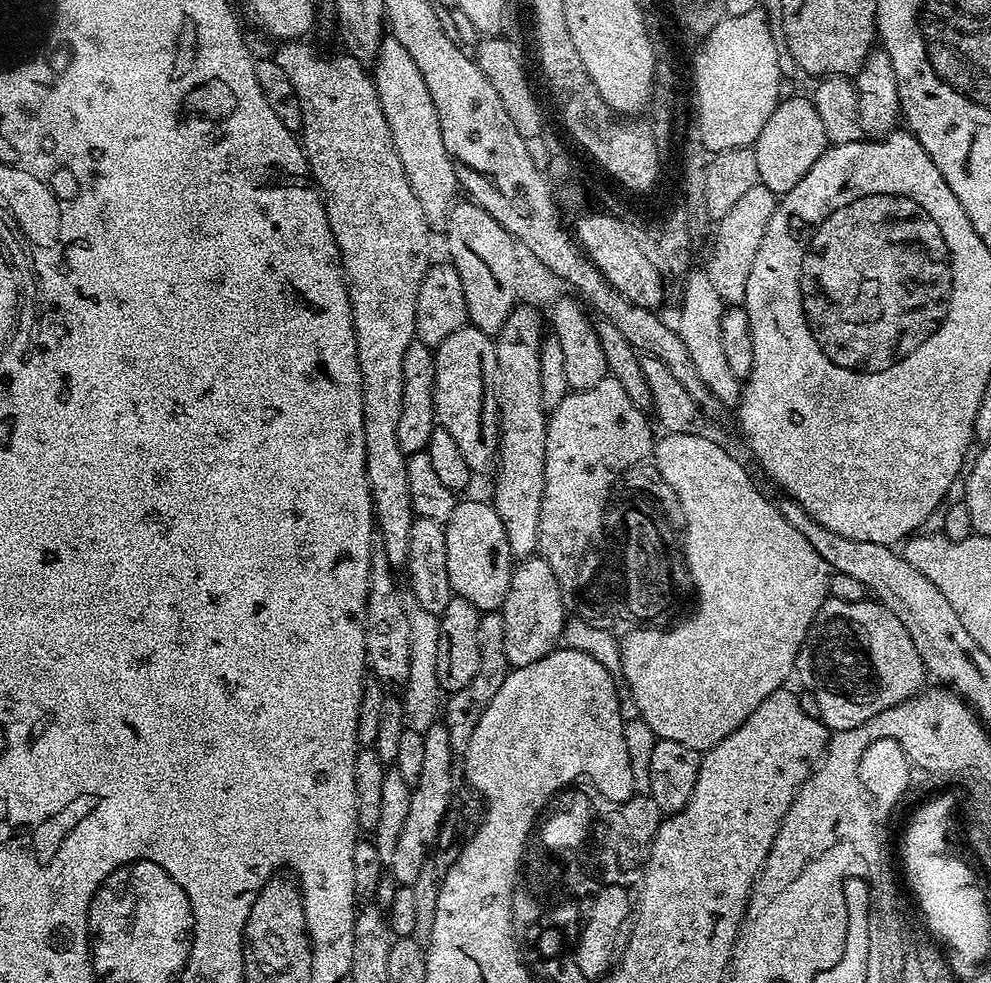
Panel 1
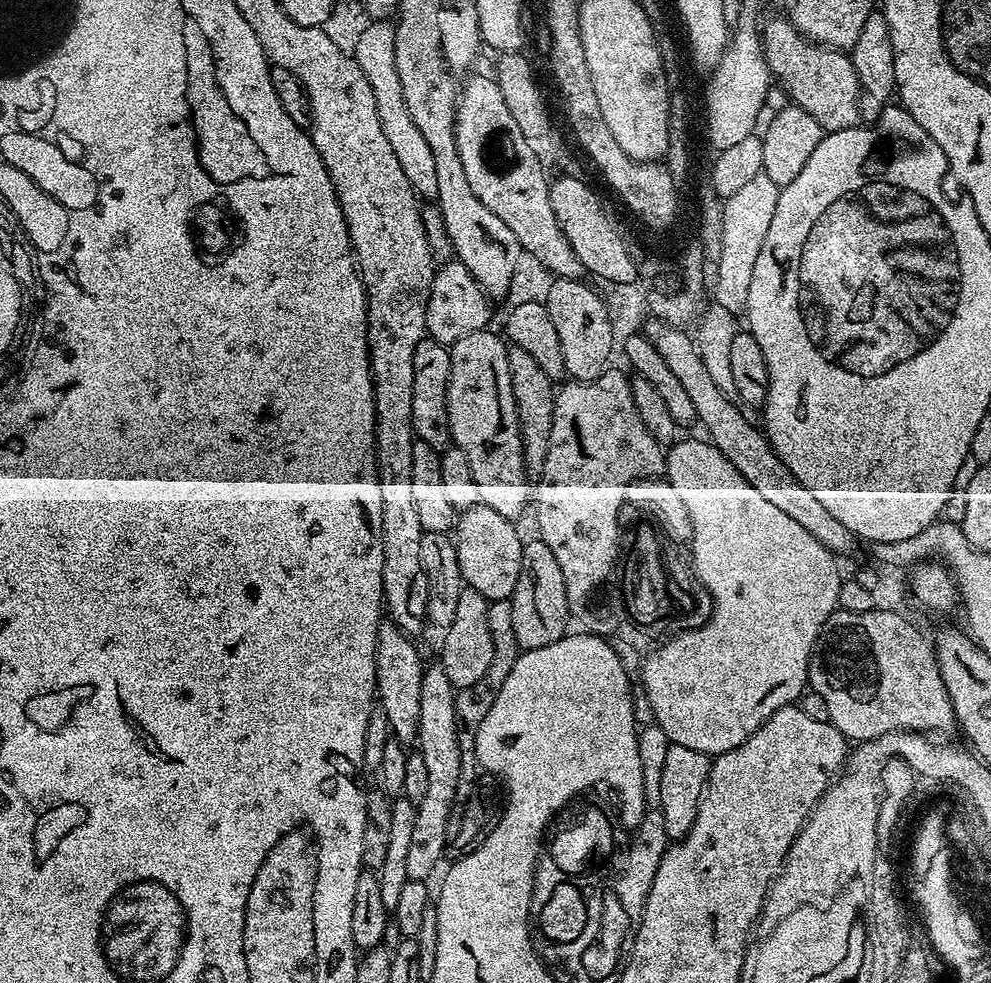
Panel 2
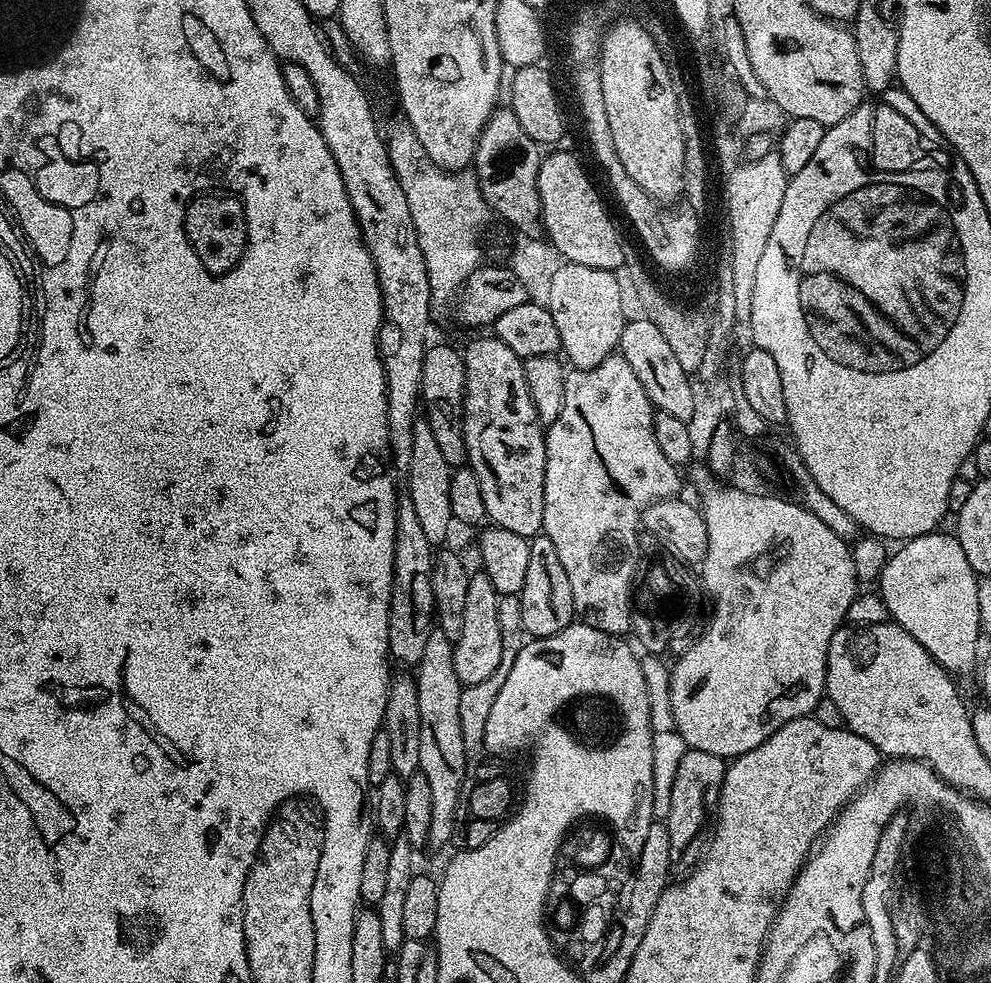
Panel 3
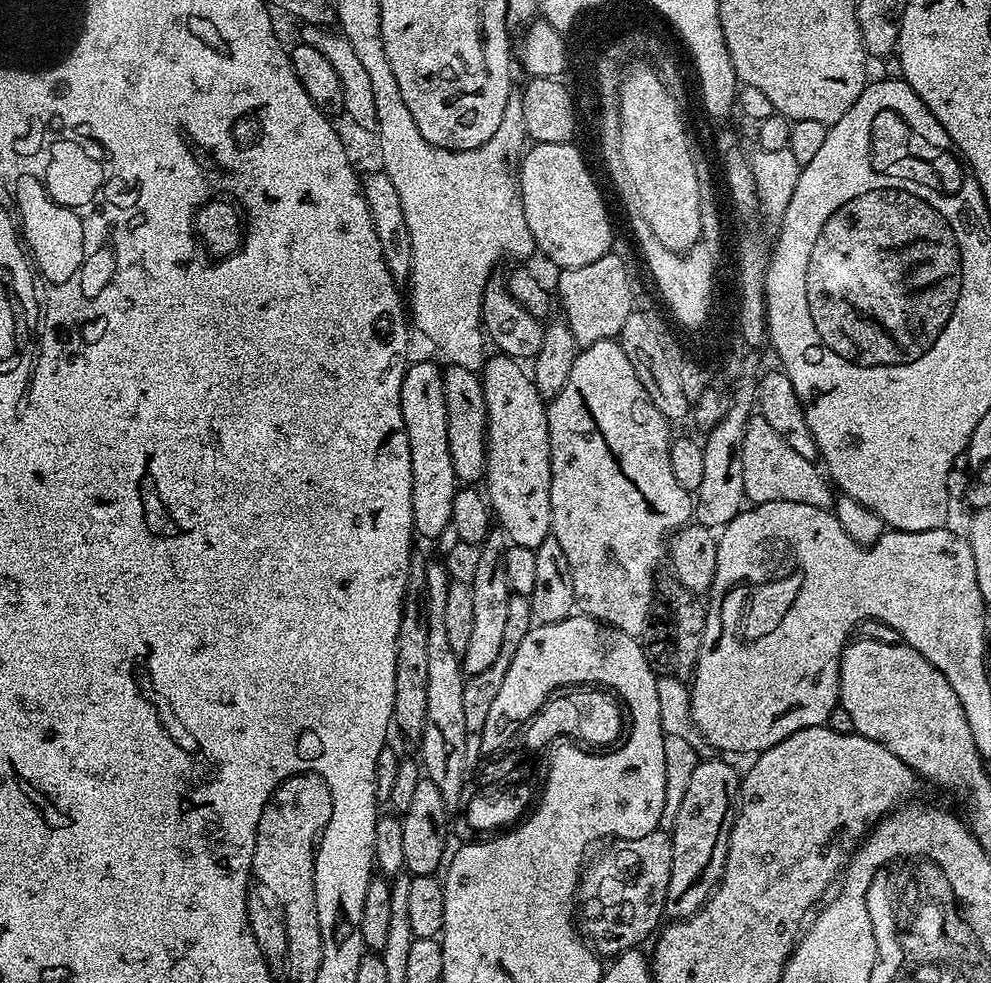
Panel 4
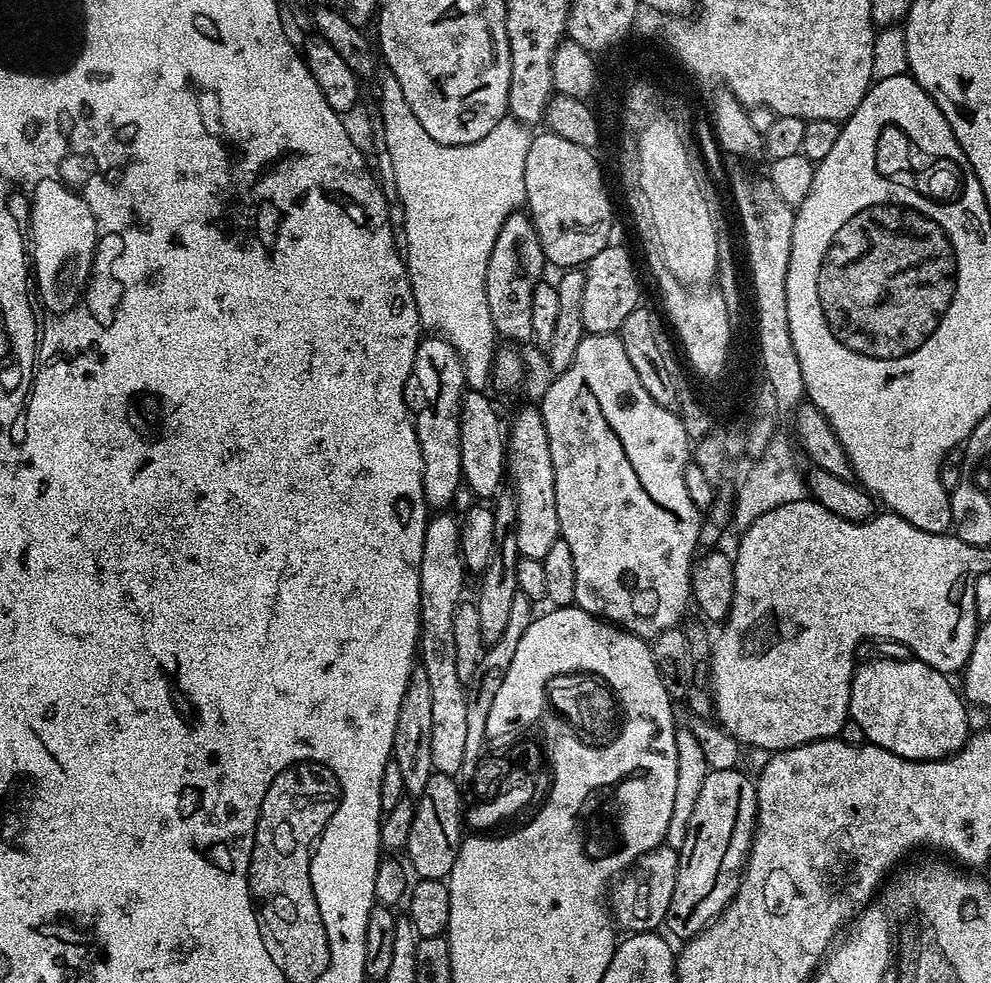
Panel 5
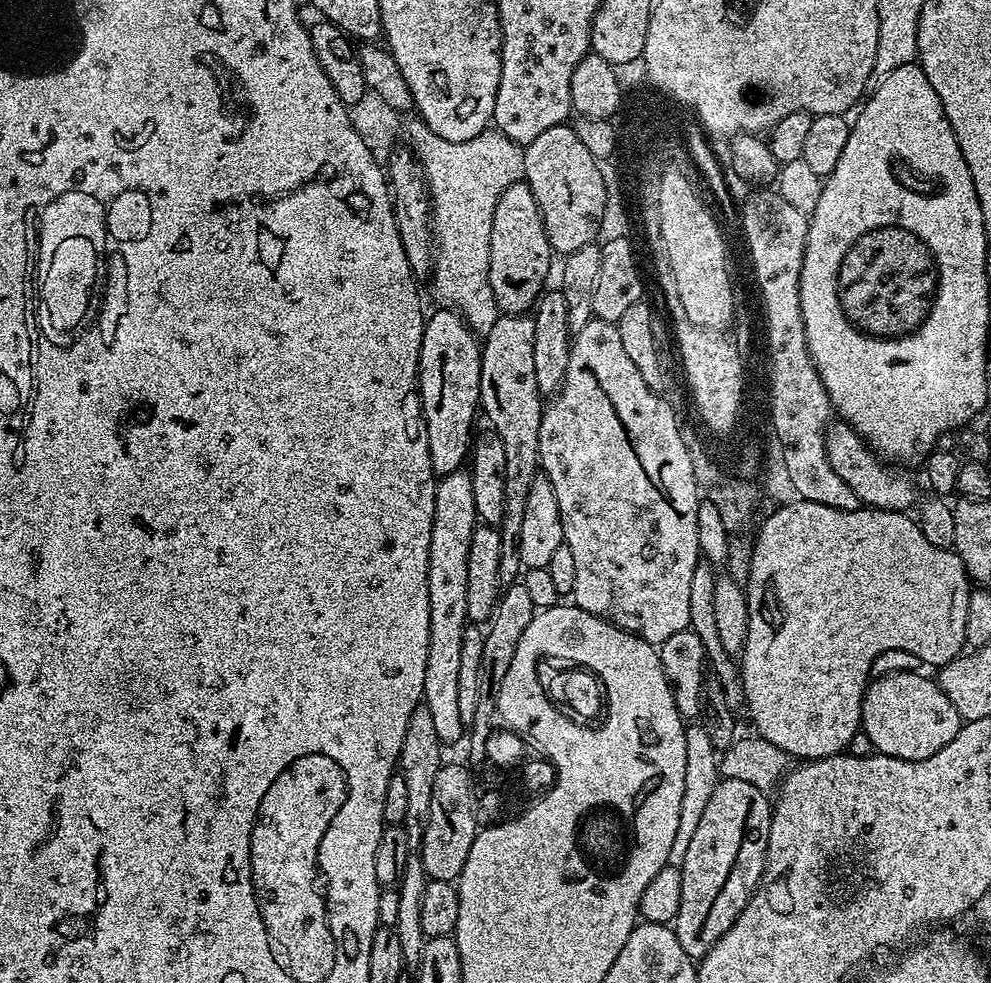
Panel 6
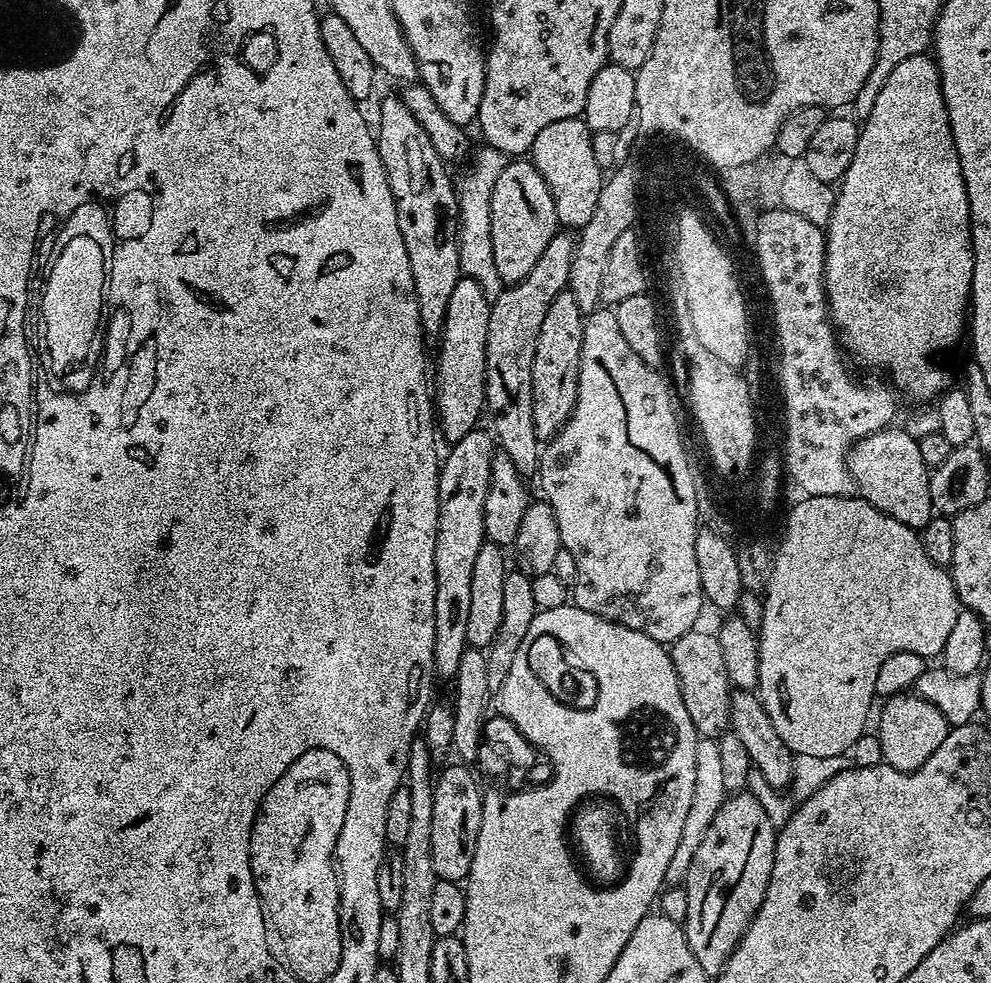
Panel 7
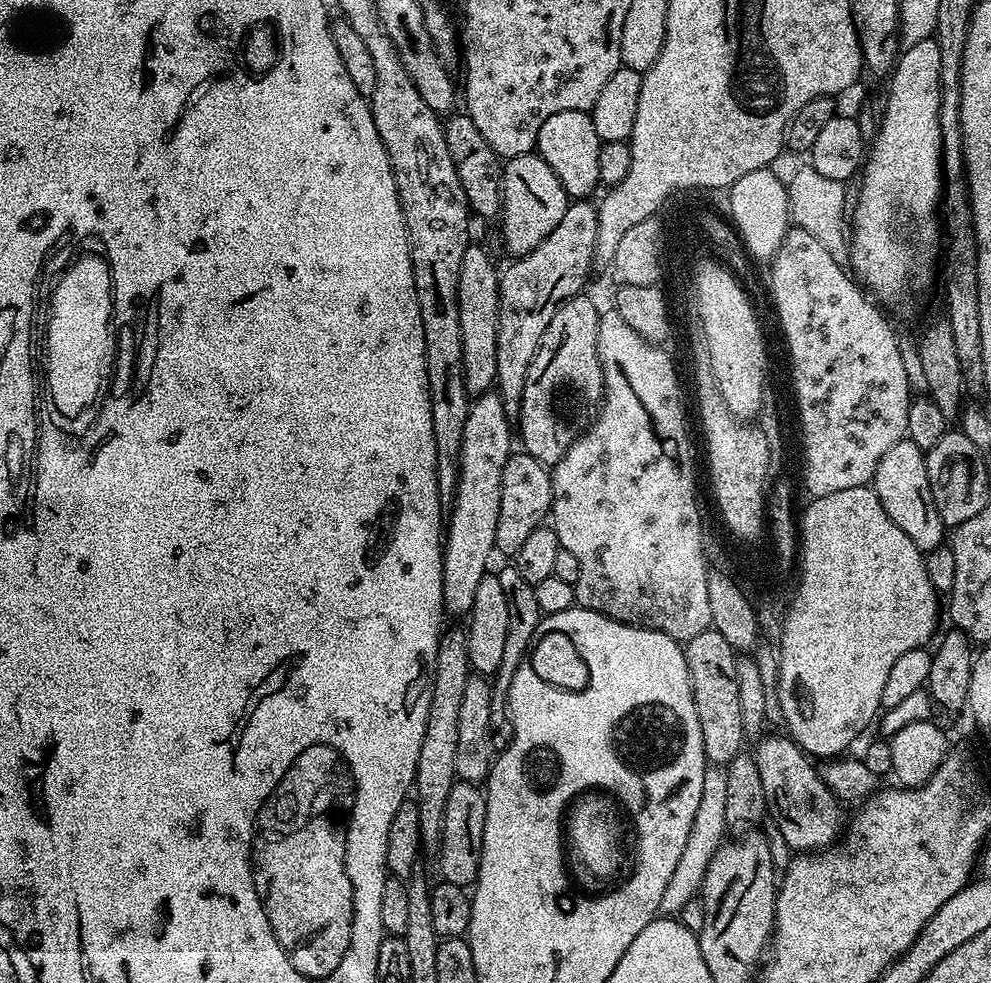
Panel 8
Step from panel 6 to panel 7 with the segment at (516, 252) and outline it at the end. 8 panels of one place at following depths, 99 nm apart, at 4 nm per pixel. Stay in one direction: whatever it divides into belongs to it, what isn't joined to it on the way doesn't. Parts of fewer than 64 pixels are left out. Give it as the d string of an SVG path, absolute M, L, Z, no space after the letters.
M509 159L498 182L494 182L494 194L490 194L490 242L494 246L494 267L498 270L501 285L522 282L534 262L542 258L542 250L550 246L550 238L558 231L558 221L554 210L554 198L546 178L538 174L531 159Z

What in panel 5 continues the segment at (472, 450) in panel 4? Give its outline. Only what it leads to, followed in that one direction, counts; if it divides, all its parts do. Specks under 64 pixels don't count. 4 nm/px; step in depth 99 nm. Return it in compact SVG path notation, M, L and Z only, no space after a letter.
M465 391L464 401L460 407L460 437L462 438L460 475L463 483L474 495L484 499L481 501L491 501L501 491L501 489L499 490L500 483L503 480L505 483L506 480L508 438L505 421L504 424L500 421L500 416L496 413L496 408L492 405L488 394Z

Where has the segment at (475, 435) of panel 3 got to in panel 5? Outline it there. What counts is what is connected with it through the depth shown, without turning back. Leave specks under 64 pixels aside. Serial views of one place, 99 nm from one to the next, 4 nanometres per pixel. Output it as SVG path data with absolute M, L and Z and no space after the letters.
M539 407L524 408L510 420L508 438L508 463L506 465L510 484L514 489L518 522L518 550L521 556L544 560L550 546L561 539L558 526L558 506L554 494L554 462L550 462L550 438L546 438L546 426L540 417Z

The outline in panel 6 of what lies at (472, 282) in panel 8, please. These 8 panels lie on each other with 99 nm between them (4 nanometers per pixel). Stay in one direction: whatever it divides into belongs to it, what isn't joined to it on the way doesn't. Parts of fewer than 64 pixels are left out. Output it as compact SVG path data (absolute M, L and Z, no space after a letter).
M443 306L435 309L437 312L427 317L424 322L422 346L420 347L420 370L418 373L418 395L420 407L424 413L426 438L430 446L430 462L437 477L457 471L460 464L469 459L470 445L474 440L472 419L478 416L480 402L480 349L481 341L468 323L462 319L459 312Z

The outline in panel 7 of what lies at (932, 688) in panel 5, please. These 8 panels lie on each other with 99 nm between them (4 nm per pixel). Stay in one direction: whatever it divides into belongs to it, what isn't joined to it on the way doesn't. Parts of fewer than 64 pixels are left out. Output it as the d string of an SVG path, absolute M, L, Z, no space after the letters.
M915 694L889 696L883 701L884 709L880 712L880 729L878 735L882 742L884 763L900 772L918 770L942 746L948 736L950 725L948 719L930 702Z

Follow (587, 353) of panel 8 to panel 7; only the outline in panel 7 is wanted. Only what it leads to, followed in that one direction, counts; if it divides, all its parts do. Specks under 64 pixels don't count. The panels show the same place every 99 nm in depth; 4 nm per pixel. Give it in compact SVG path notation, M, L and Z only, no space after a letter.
M562 291L546 310L532 367L534 386L534 430L541 442L556 436L576 405L578 398L578 370L582 358L582 332L585 313L578 310L578 302L570 291Z

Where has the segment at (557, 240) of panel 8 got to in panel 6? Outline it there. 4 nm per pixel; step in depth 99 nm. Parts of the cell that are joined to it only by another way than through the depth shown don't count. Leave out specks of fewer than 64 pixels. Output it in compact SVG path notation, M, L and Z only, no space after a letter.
M501 314L494 322L494 327L491 328L490 334L482 337L482 347L480 349L480 402L479 407L488 415L491 431L498 434L498 438L502 438L502 446L506 453L506 510L502 514L502 522L498 526L500 529L500 537L502 538L502 562L500 563L500 583L507 586L509 584L517 583L518 577L522 572L522 565L520 563L520 555L518 554L518 542L522 534L522 518L526 518L526 498L530 494L530 486L538 479L538 469L540 468L540 451L538 450L538 430L540 423L544 417L544 408L542 407L542 394L538 390L538 377L534 375L534 322L532 316L525 314L522 316L509 316Z

